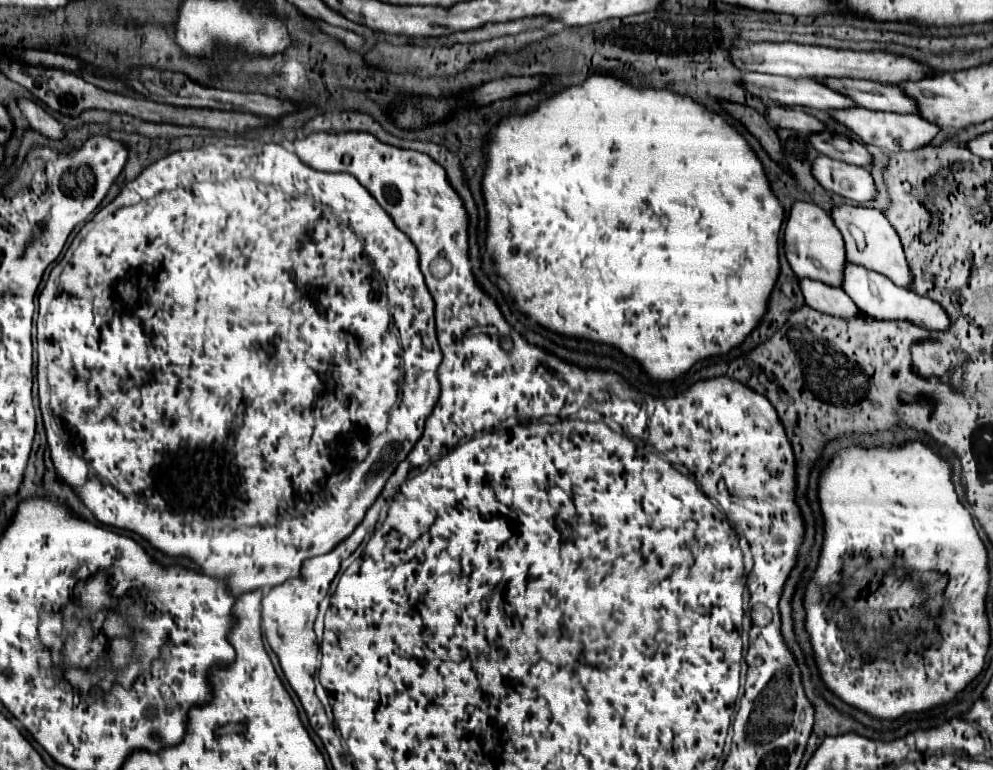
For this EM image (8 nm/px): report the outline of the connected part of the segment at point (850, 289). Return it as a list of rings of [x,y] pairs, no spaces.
[[[846,264],[846,278],[844,278],[844,292],[858,304],[860,310],[864,310],[868,316],[878,320],[906,320],[912,324],[918,324],[926,330],[948,330],[950,318],[946,316],[946,310],[942,310],[940,304],[934,304],[934,300],[926,296],[918,296],[906,288],[898,288],[894,282],[886,280],[886,276],[878,272],[870,272],[866,268],[860,268],[856,264]]]

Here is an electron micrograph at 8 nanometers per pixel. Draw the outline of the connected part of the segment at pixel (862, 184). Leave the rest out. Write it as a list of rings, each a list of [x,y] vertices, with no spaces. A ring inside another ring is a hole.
[[[818,156],[812,166],[814,178],[830,192],[864,204],[876,198],[876,184],[866,168]]]

